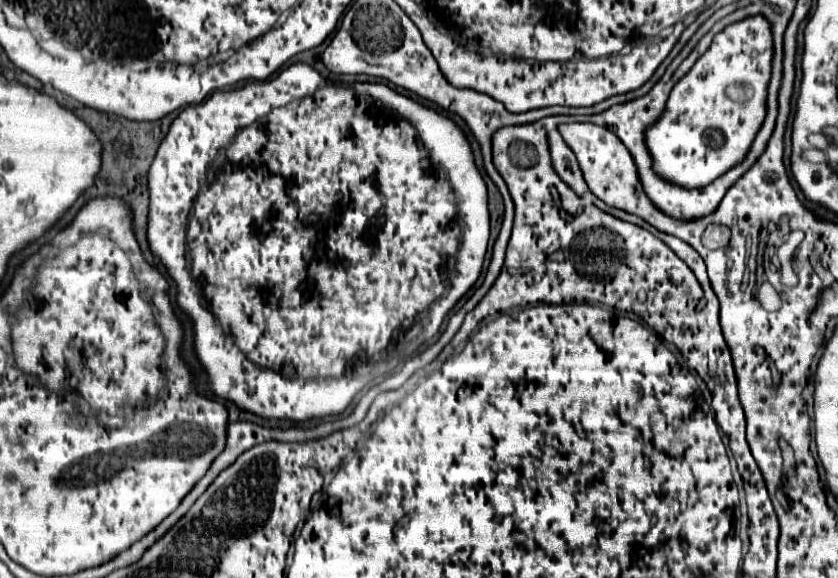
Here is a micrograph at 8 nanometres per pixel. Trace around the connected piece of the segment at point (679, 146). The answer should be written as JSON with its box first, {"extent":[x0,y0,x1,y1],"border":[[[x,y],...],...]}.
{"extent":[645,15,771,187],"border":[[[755,15],[725,27],[693,69],[673,87],[665,113],[645,131],[655,171],[683,187],[705,187],[747,155],[767,111],[771,25]]]}

